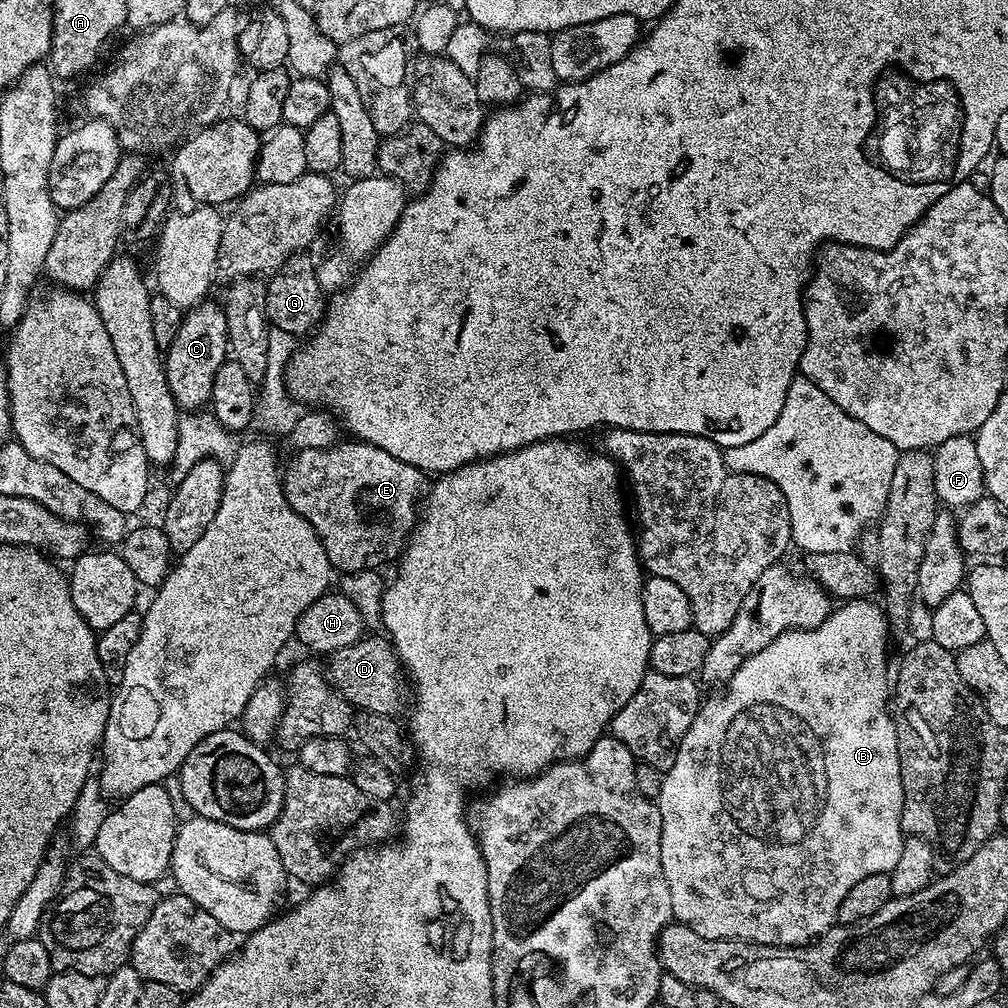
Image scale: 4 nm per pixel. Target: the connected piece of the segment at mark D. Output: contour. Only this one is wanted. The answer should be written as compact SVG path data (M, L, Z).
M380 634L365 635L350 646L342 646L342 650L331 653L327 657L326 675L329 684L352 705L353 709L396 718L401 715L399 712L404 708L404 695L409 695L410 688L392 641L378 635Z

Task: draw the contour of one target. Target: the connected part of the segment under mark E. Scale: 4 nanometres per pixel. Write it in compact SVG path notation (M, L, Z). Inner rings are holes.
M352 438L349 441L349 444L340 442L327 448L301 447L300 453L289 462L288 469L285 467L282 472L285 498L310 526L314 526L333 569L340 574L379 569L380 564L395 561L403 553L414 527L412 511L418 508L416 491L426 480L425 473L394 458L394 454L386 454L386 450L364 440Z

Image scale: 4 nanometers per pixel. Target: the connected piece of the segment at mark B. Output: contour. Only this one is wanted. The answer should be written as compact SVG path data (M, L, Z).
M857 598L857 599L855 599L855 600L849 600L849 601L847 601L847 602L844 602L844 603L841 603L841 604L840 604L840 605L839 605L839 606L836 606L836 607L833 607L833 609L832 609L832 611L831 611L831 612L829 612L829 613L828 613L828 616L827 616L827 618L825 618L825 619L824 619L824 620L823 620L823 621L822 621L822 623L821 623L821 624L820 624L820 625L818 625L818 626L817 626L817 628L793 628L793 629L792 629L792 631L791 631L791 632L783 632L783 633L781 633L781 635L780 635L780 636L778 636L778 637L776 637L776 638L774 638L774 640L773 640L773 641L772 641L772 642L770 642L770 644L769 644L769 645L768 645L768 646L762 646L762 648L761 648L761 649L760 649L760 650L758 650L758 651L757 651L757 652L756 652L756 653L754 653L754 654L753 654L753 655L752 655L752 656L747 656L747 658L746 658L746 659L745 659L745 660L744 660L744 661L743 661L743 662L742 662L742 663L740 663L740 665L739 665L739 666L738 666L738 668L737 668L737 669L736 669L736 670L734 670L734 672L733 672L733 674L732 674L732 676L731 676L731 677L730 677L730 678L729 678L729 680L727 680L727 682L726 682L726 687L725 687L725 688L724 688L724 689L723 689L723 691L724 691L724 690L725 690L725 692L724 692L724 693L722 693L722 694L721 694L721 696L716 696L716 697L714 697L714 698L713 698L713 700L708 700L708 699L705 699L705 700L704 700L704 701L703 701L703 703L701 703L701 706L700 706L700 708L699 708L699 709L698 709L698 710L697 710L697 711L696 711L696 717L695 717L695 718L694 718L694 722L690 722L690 730L686 730L686 734L685 734L685 735L684 735L684 737L682 737L682 738L681 738L681 740L680 740L680 745L678 745L678 746L677 746L677 747L676 747L676 750L675 750L675 753L674 753L674 755L673 755L673 756L672 756L672 757L671 757L671 760L670 760L670 763L669 763L669 764L668 764L668 765L667 765L667 768L668 768L668 767L669 767L669 768L668 768L668 770L667 770L667 768L666 768L666 771L665 771L665 772L664 772L664 773L663 773L663 780L662 780L662 782L661 782L661 792L660 792L660 795L659 795L659 797L658 797L658 803L659 803L659 806L660 806L660 813L661 813L661 814L662 814L662 834L661 834L661 835L660 835L660 849L661 849L661 850L662 850L662 874L666 874L666 886L670 886L670 902L671 902L671 903L672 903L672 915L673 915L673 917L675 917L675 919L676 919L676 920L677 920L677 921L679 921L679 923L681 923L681 924L685 924L685 925L686 925L686 926L690 926L690 930L694 930L694 934L698 934L698 935L699 935L699 936L701 936L701 937L702 937L702 938L714 938L714 939L715 939L715 940L749 940L749 942L751 942L751 943L752 943L752 944L769 944L769 945L770 945L770 946L774 946L774 947L775 947L775 948L799 948L799 947L801 947L801 946L803 946L803 945L805 945L805 944L807 944L807 943L809 943L809 942L811 942L811 941L813 941L813 940L815 940L815 939L817 939L817 938L819 938L819 937L821 937L821 936L823 936L823 935L824 935L824 933L825 933L825 932L827 932L827 931L828 931L828 929L829 929L829 928L831 928L831 927L833 927L833 925L835 925L835 924L836 924L836 923L837 923L837 918L836 918L836 915L837 915L837 914L838 914L838 910L839 910L839 909L840 909L840 907L841 907L841 906L842 906L842 898L846 898L846 894L847 894L847 893L848 893L848 891L849 891L849 890L850 890L850 886L854 886L854 882L862 882L862 878L870 878L870 874L878 874L878 873L879 873L879 872L886 872L886 873L889 873L889 874L891 874L891 872L892 872L892 871L893 871L893 870L894 870L894 866L898 866L898 854L902 854L902 846L903 846L903 845L904 845L904 837L905 837L905 835L906 835L906 833L905 833L905 831L904 831L904 829L903 829L903 828L901 828L901 827L900 827L900 815L901 815L901 814L902 814L902 798L903 798L903 797L904 797L904 795L903 795L903 794L902 794L902 774L901 774L901 773L900 773L900 759L899 759L899 758L898 758L898 734L897 734L897 733L896 733L896 722L895 722L895 720L893 720L893 718L892 718L892 714L891 714L891 711L890 711L890 668L889 668L889 672L888 672L888 632L889 632L889 633L890 633L890 625L889 625L889 623L888 623L888 618L887 618L887 616L885 616L885 615L884 615L884 609L883 609L883 607L881 607L881 605L880 605L880 604L879 604L879 603L876 603L876 604L871 604L871 603L872 603L872 602L873 602L873 601L872 601L872 600L871 600L871 599L868 599L868 598Z

